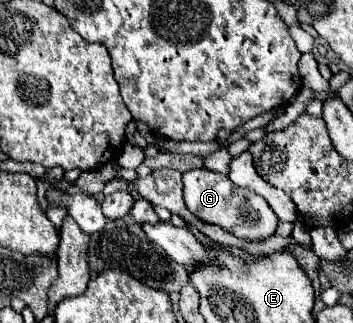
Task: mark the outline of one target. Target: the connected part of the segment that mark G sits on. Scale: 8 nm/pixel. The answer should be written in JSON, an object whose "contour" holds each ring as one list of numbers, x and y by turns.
{"contour":[[190,169,184,173,182,181,184,181,186,207,198,219,202,219,206,223,222,225,226,231,234,233,236,237,244,237,244,239,260,239,260,237,274,235,278,217,274,215,274,211,270,209,266,199,262,199,260,195,256,195,252,191,238,193,238,187,228,179,228,175,214,173,208,169]]}

